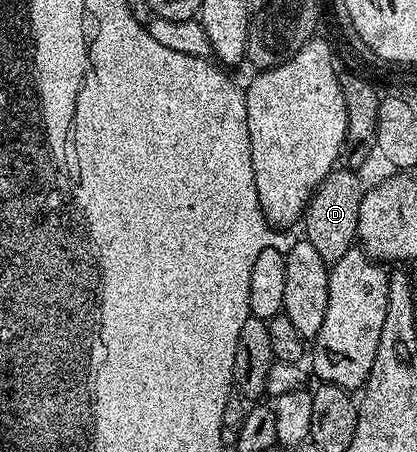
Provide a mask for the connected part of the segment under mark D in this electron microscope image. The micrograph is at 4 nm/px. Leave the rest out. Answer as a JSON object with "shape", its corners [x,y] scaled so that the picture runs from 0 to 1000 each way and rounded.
{"shape":[[[808,369],[787,385],[748,438],[739,442],[739,456],[729,462],[724,500],[729,498],[727,522],[743,538],[753,538],[763,564],[789,582],[820,573],[830,555],[839,555],[856,540],[859,527],[859,458],[868,458],[875,412],[863,412],[863,400],[851,381],[823,369]]]}

